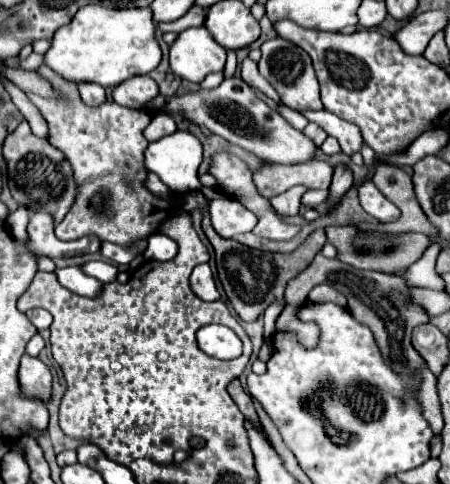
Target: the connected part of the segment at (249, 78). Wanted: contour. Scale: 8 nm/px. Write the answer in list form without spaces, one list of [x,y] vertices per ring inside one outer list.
[[[244,59],[242,61],[242,65],[240,65],[240,71],[242,71],[242,79],[250,85],[250,87],[256,87],[258,91],[262,91],[266,97],[270,97],[270,99],[274,99],[276,103],[282,103],[280,101],[280,95],[266,83],[266,79],[258,73],[258,65],[252,61],[252,59]]]

